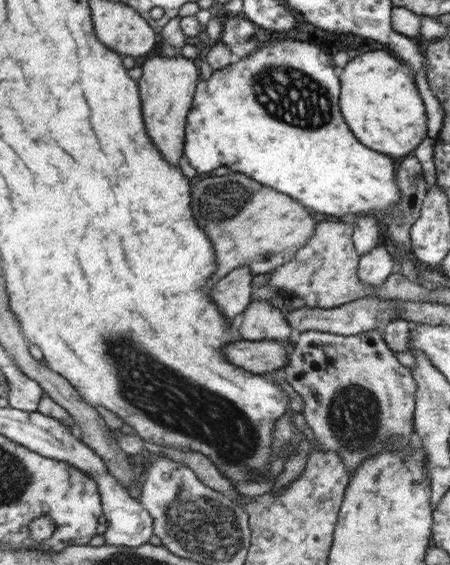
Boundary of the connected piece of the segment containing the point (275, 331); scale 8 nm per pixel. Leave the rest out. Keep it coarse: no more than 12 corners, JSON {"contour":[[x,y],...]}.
{"contour":[[251,301],[238,333],[249,341],[291,341],[295,334],[268,301]]}

